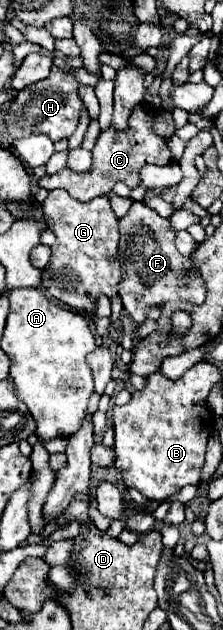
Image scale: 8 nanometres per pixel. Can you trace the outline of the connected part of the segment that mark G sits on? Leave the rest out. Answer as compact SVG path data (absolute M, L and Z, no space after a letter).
M55 189L43 201L43 211L51 219L51 231L57 235L57 241L51 247L53 253L49 267L43 269L41 289L49 293L49 285L57 285L55 297L75 311L93 309L93 301L99 293L113 297L117 293L121 275L121 263L117 261L119 227L117 217L107 203L107 197L101 195L89 203L81 203L75 201L65 190Z

